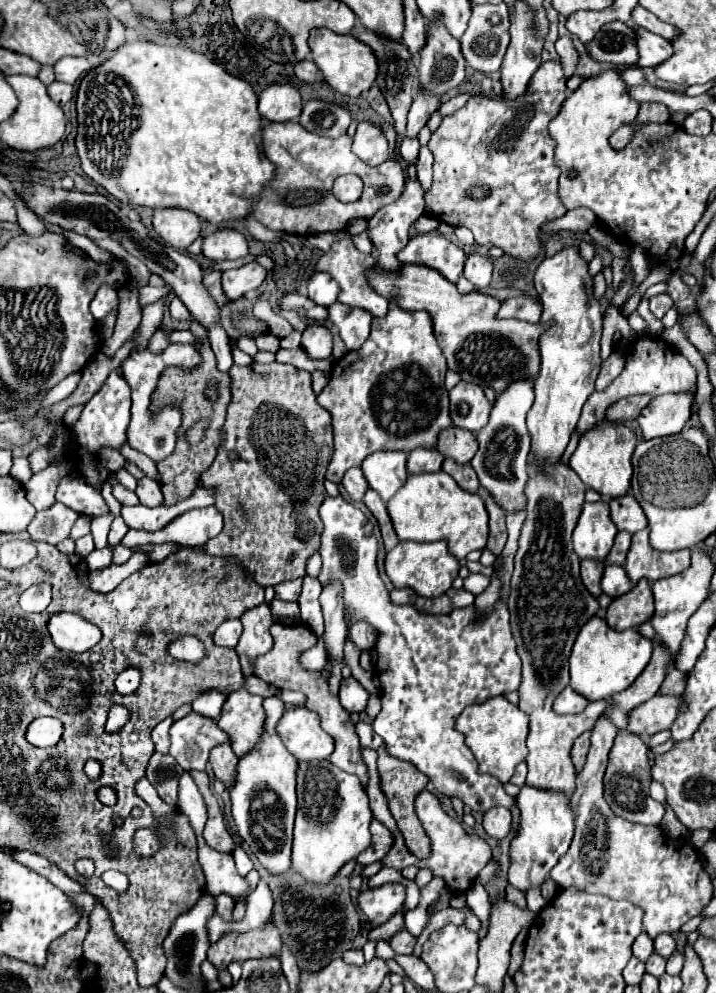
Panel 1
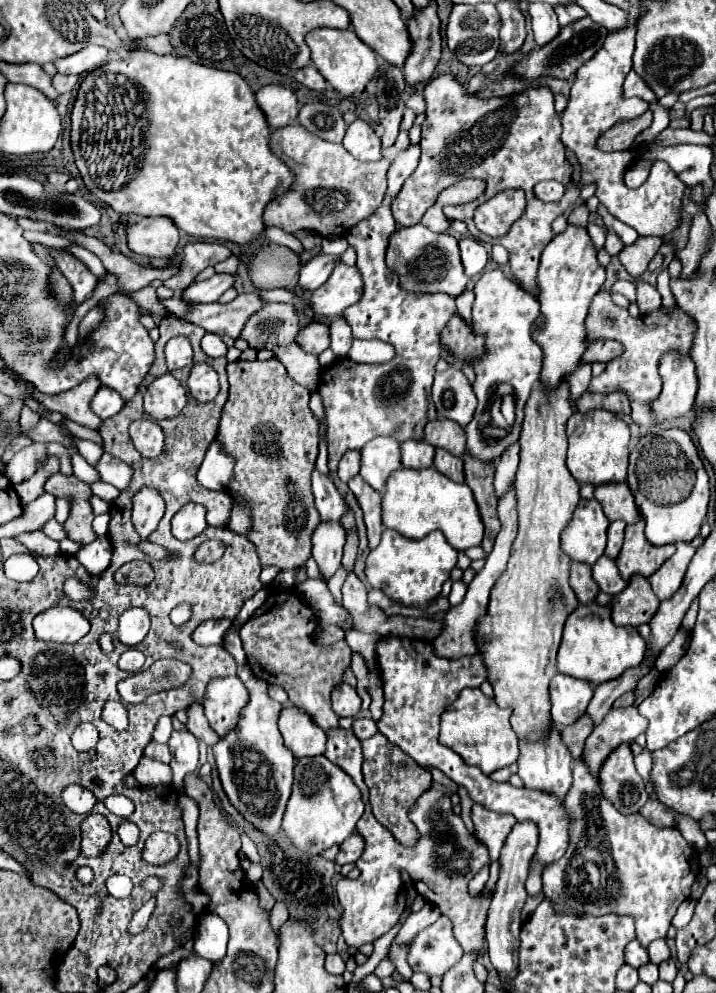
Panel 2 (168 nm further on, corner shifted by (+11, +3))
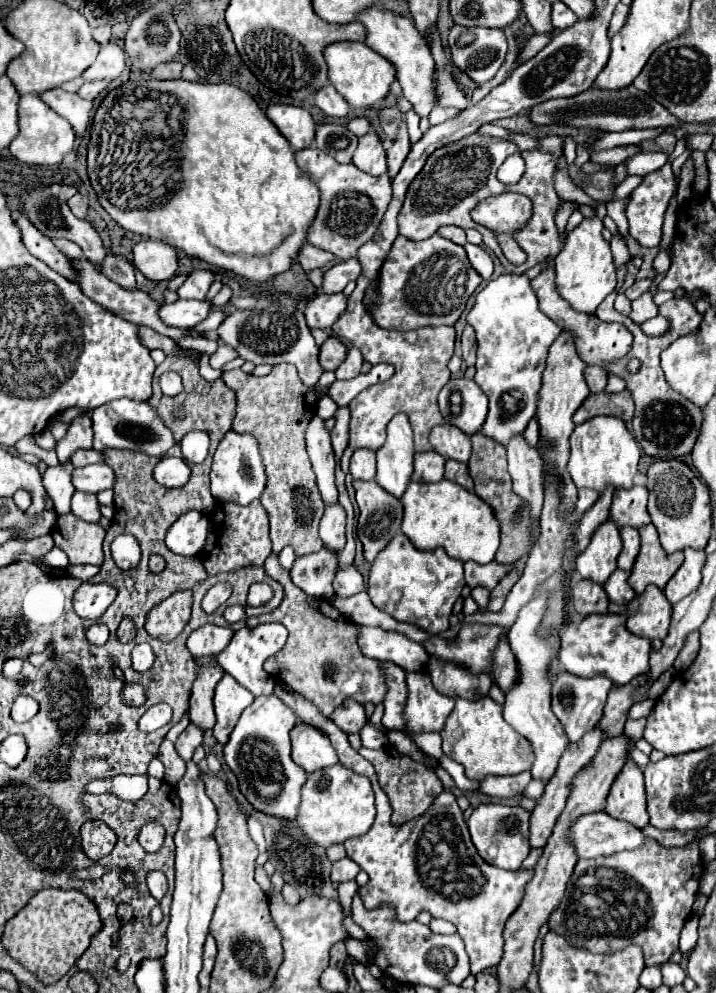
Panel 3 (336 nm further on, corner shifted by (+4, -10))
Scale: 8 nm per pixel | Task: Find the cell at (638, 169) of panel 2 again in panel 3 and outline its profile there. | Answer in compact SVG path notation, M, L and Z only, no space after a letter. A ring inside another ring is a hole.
M629 198L623 200L609 200L605 206L607 206L607 214L615 220L617 228L621 230L623 236L629 234L627 230L627 218L625 218L625 208L629 202Z

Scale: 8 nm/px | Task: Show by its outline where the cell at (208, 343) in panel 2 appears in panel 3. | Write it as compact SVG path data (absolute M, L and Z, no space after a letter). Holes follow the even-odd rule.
M185 336L185 338L179 338L177 344L179 344L181 348L197 350L197 352L201 352L201 354L213 354L213 352L217 350L217 346L219 346L217 342L207 340L207 338L203 338L203 336Z

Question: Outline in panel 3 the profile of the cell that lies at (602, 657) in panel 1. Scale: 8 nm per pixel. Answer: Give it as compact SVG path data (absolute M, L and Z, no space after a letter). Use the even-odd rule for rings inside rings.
M591 614L587 618L573 620L565 628L565 632L561 632L559 662L563 664L563 668L583 678L603 674L619 686L629 684L635 676L647 672L651 642L647 638L631 634L625 622L627 622L625 614Z

